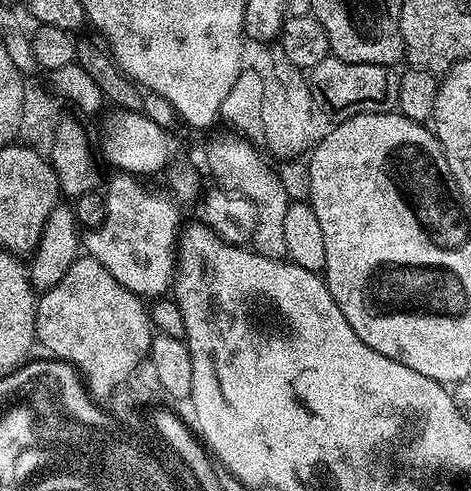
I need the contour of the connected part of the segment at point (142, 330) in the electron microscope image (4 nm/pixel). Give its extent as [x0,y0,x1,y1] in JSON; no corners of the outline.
[34,254,152,385]

